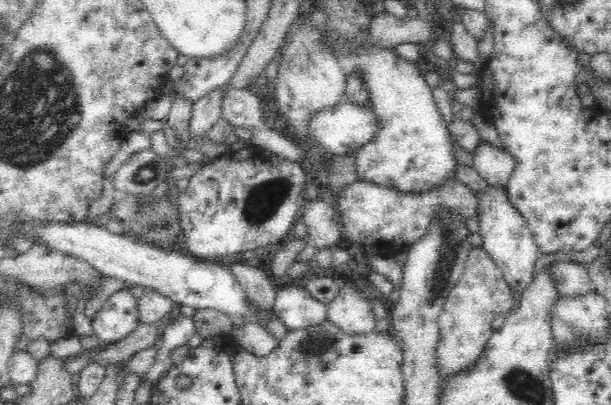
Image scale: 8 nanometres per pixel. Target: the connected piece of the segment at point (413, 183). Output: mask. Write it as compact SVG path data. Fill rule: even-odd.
M392 45L387 48L362 49L360 54L347 55L354 63L354 70L362 75L363 81L369 88L370 105L379 120L377 137L369 144L361 146L355 152L355 170L359 174L358 179L372 181L377 185L395 188L400 192L424 192L444 184L448 179L457 177L459 167L454 155L453 135L449 132L444 117L439 112L432 97L432 89L425 83L417 68L417 61L407 62L393 54Z

